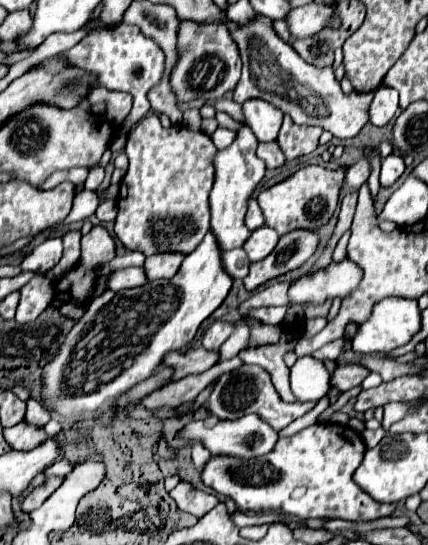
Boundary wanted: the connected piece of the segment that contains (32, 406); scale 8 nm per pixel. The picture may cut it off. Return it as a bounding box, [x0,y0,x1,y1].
[25,397,51,427]

